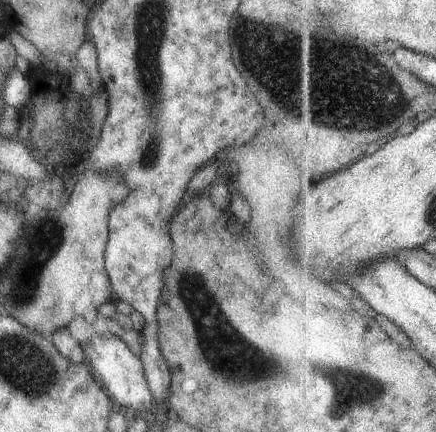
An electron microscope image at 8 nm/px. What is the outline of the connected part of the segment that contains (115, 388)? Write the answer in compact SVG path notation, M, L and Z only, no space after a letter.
M108 330L106 334L97 333L96 336L91 338L91 343L86 347L81 345L81 349L85 352L86 363L91 373L96 377L96 380L103 388L107 390L109 397L115 402L116 406L130 406L130 408L134 408L136 412L142 410L142 416L146 416L146 412L150 412L150 416L152 412L155 412L155 398L148 384L142 361L139 356L136 356L136 354L128 348L128 345L118 335L115 335L110 330Z

